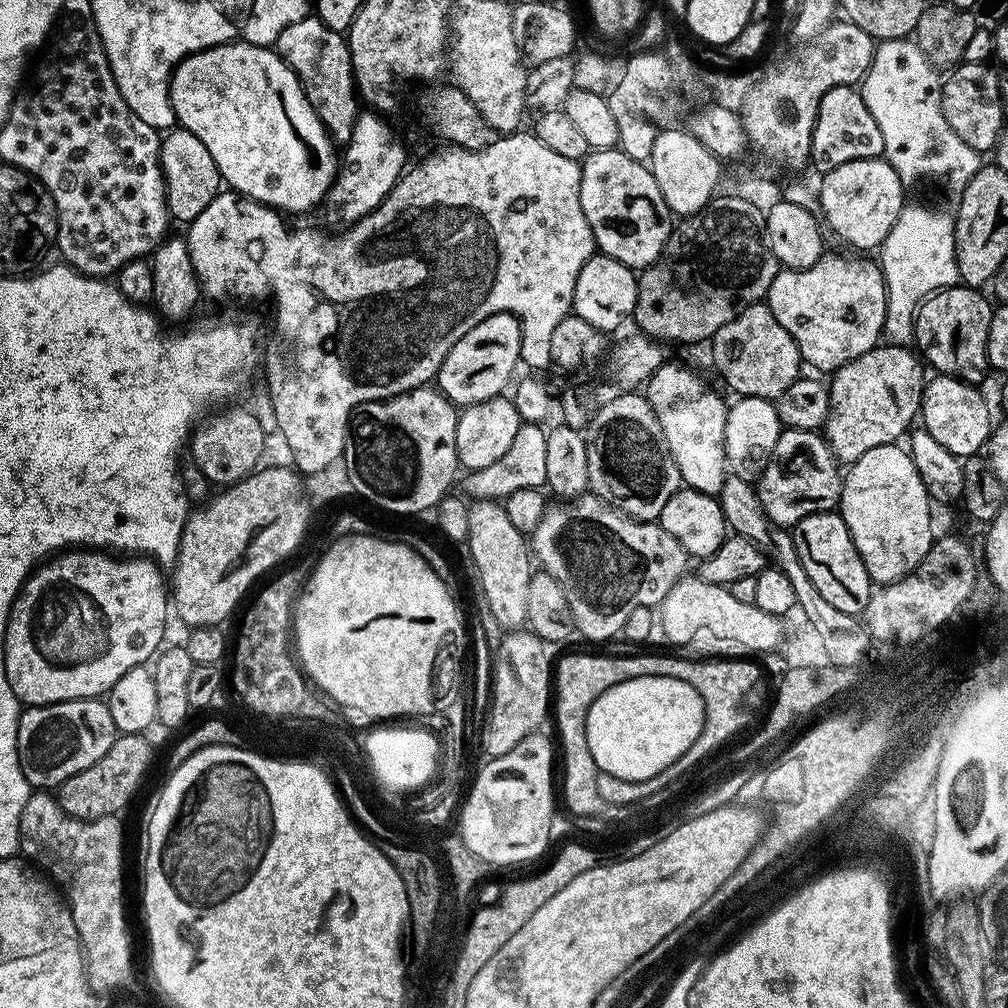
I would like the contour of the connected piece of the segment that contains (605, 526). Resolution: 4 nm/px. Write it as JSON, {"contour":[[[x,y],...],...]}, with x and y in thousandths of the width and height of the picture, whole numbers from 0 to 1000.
{"contour":[[[580,490],[570,494],[561,495],[559,498],[548,498],[543,501],[538,510],[538,514],[534,518],[534,522],[526,529],[526,544],[530,549],[531,555],[534,557],[535,563],[539,566],[546,569],[546,573],[550,573],[550,577],[554,577],[554,581],[558,581],[558,589],[562,589],[562,597],[567,606],[567,622],[572,628],[576,627],[583,635],[603,635],[606,631],[615,631],[622,620],[627,605],[633,602],[643,602],[650,604],[659,598],[661,589],[665,589],[665,585],[680,570],[679,563],[685,559],[685,553],[680,548],[677,541],[674,540],[665,530],[655,523],[654,519],[644,518],[642,516],[626,516],[623,512],[619,512],[615,508],[607,504],[600,496],[595,496],[589,491]]]}

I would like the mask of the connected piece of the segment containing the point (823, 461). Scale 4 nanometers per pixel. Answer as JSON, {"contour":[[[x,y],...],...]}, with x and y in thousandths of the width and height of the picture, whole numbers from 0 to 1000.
{"contour":[[[779,424],[750,488],[763,515],[782,526],[804,510],[826,507],[833,498],[834,479],[834,461],[818,434],[804,425]]]}

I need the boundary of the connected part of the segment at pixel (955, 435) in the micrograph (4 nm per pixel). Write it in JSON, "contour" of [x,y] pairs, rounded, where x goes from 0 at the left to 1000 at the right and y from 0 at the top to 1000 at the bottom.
{"contour":[[[933,371],[928,375],[930,377],[922,376],[917,382],[917,396],[913,399],[915,423],[927,431],[927,435],[931,435],[931,438],[935,438],[942,450],[953,454],[969,451],[975,445],[972,443],[981,439],[986,428],[984,409],[971,389],[973,386],[946,373]]]}

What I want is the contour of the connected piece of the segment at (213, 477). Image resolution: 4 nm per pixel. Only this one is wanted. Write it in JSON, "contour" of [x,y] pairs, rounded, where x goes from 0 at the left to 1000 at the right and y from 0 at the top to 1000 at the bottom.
{"contour":[[[246,405],[222,408],[207,412],[188,435],[189,455],[194,456],[210,482],[229,482],[249,472],[259,463],[262,452],[261,419]]]}

